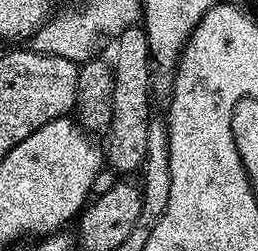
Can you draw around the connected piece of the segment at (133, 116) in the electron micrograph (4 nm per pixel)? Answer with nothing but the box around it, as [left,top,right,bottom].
[105,27,153,173]

